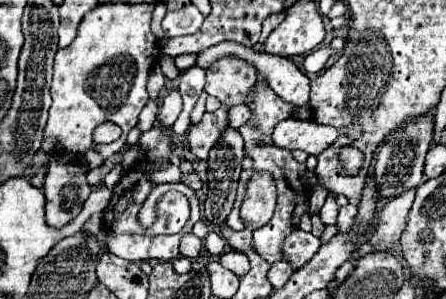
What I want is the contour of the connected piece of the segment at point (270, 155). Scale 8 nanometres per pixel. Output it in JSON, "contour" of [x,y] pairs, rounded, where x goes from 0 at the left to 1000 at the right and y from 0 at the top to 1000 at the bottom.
{"contour":[[[578,274],[578,288],[565,294],[565,314],[556,321],[556,341],[547,341],[561,361],[561,401],[552,415],[543,415],[534,428],[534,441],[547,462],[547,495],[552,515],[570,535],[565,562],[570,575],[605,575],[619,602],[623,622],[623,682],[619,682],[619,709],[610,722],[610,736],[592,756],[565,776],[565,829],[605,883],[623,876],[632,863],[632,836],[628,836],[628,809],[668,763],[673,729],[682,716],[691,716],[691,635],[686,622],[673,609],[673,589],[686,575],[686,548],[673,548],[659,535],[650,502],[632,502],[623,488],[610,482],[610,435],[628,401],[641,401],[655,388],[659,355],[637,341],[614,301],[605,301],[605,288],[596,288],[596,274]]]}

